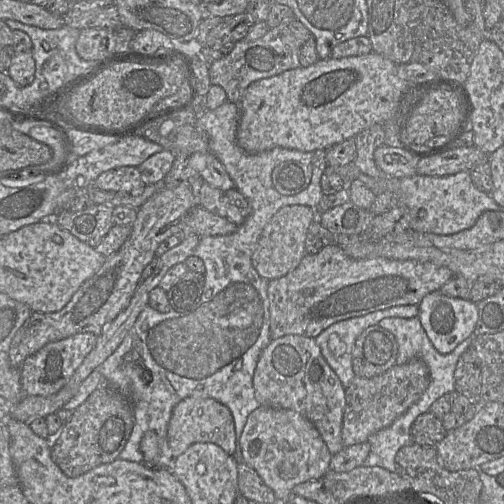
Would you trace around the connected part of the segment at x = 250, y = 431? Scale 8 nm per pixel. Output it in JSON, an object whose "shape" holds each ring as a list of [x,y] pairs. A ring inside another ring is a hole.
{"shape":[[[259,406],[252,411],[240,436],[240,448],[244,463],[253,468],[270,487],[278,501],[287,501],[293,488],[301,483],[322,479],[329,470],[331,453],[314,424],[296,411]]]}

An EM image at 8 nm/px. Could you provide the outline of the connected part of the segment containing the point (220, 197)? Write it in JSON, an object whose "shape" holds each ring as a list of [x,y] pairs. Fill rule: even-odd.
{"shape":[[[200,175],[190,178],[197,206],[241,225],[251,213],[248,200],[236,189],[222,190],[210,186]]]}

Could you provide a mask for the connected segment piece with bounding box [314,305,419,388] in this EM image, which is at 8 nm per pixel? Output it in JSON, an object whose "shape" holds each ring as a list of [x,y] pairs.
{"shape":[[[417,305],[395,306],[334,323],[314,339],[328,365],[347,388],[355,376],[352,352],[358,336],[368,327],[378,325],[384,318],[414,318],[418,315]]]}

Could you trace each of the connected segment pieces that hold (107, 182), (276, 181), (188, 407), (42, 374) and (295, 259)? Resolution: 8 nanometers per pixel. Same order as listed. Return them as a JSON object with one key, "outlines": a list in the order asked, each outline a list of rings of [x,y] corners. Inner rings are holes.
{"outlines":[[[[120,167],[101,173],[95,186],[103,191],[140,193],[146,186],[137,167]]],[[[284,161],[272,172],[274,188],[282,195],[292,196],[305,190],[312,178],[313,164]]],[[[188,397],[181,400],[173,409],[168,425],[167,441],[174,459],[190,445],[199,442],[213,443],[223,451],[235,453],[235,423],[227,406],[213,398]]],[[[91,332],[78,333],[68,338],[50,342],[26,358],[20,368],[22,397],[47,396],[59,392],[70,380],[86,356],[94,349],[97,338]]],[[[305,205],[285,206],[274,214],[264,227],[252,255],[253,267],[262,278],[269,281],[283,277],[300,264],[307,254],[305,242],[309,227],[316,219],[315,209]]]]}

